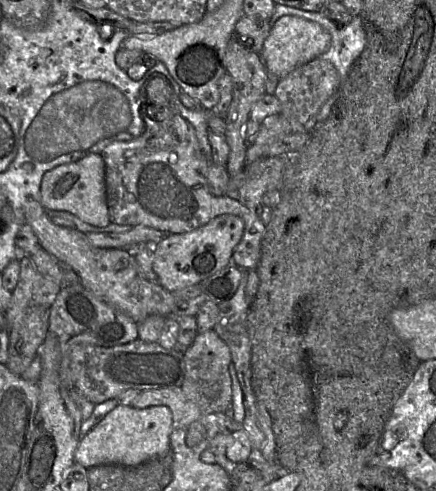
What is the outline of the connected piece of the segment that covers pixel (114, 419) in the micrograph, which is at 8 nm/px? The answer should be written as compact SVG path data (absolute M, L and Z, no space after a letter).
M118 405L81 438L74 454L75 462L89 469L107 463L136 466L154 457L165 457L170 451L172 423L167 406L140 409Z

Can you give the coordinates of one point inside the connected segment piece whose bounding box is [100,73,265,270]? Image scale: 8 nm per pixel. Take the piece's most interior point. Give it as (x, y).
(159, 179)

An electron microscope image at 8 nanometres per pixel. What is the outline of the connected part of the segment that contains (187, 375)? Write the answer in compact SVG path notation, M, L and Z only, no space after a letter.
M213 329L198 332L193 343L183 351L184 379L181 389L205 413L230 412L232 382L229 365L232 361L226 343Z

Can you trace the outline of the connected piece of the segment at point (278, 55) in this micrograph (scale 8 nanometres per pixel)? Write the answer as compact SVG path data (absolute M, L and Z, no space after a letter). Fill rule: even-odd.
M286 15L280 17L271 27L264 41L260 56L269 74L278 79L286 77L300 65L319 57L327 51L331 43L330 34L318 23Z

